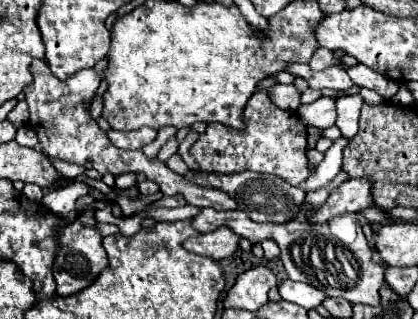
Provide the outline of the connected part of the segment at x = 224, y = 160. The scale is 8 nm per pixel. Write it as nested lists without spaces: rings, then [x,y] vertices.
[[[259,90],[253,94],[253,98],[249,98],[245,106],[245,130],[229,130],[229,126],[221,126],[219,122],[207,124],[207,130],[189,148],[189,154],[199,164],[199,170],[207,174],[233,174],[253,170],[263,174],[275,174],[291,186],[299,186],[309,176],[305,150],[307,128],[299,120],[297,112],[277,108],[269,100],[267,90]]]

